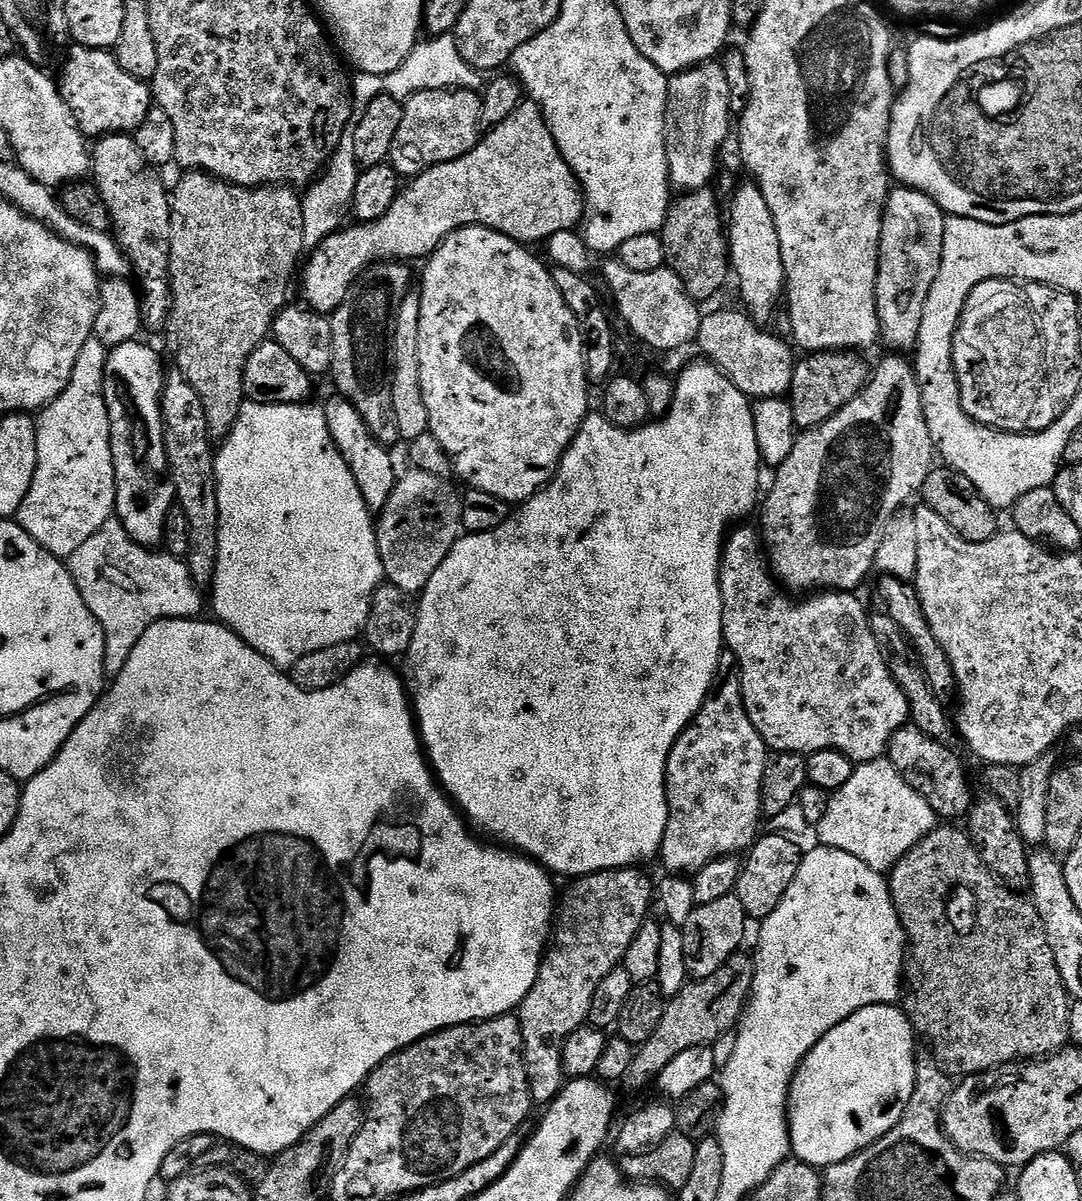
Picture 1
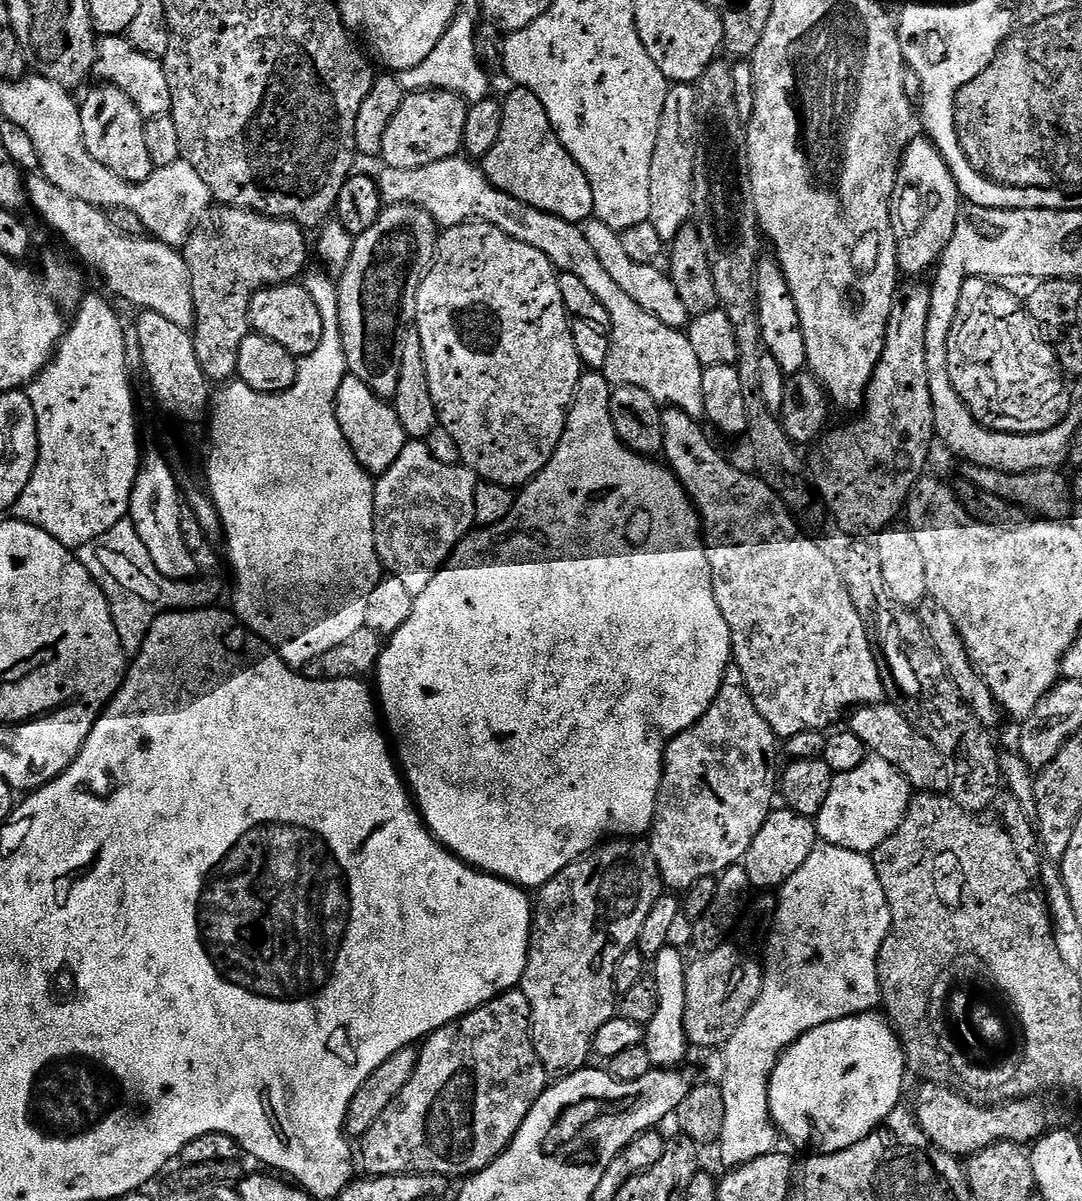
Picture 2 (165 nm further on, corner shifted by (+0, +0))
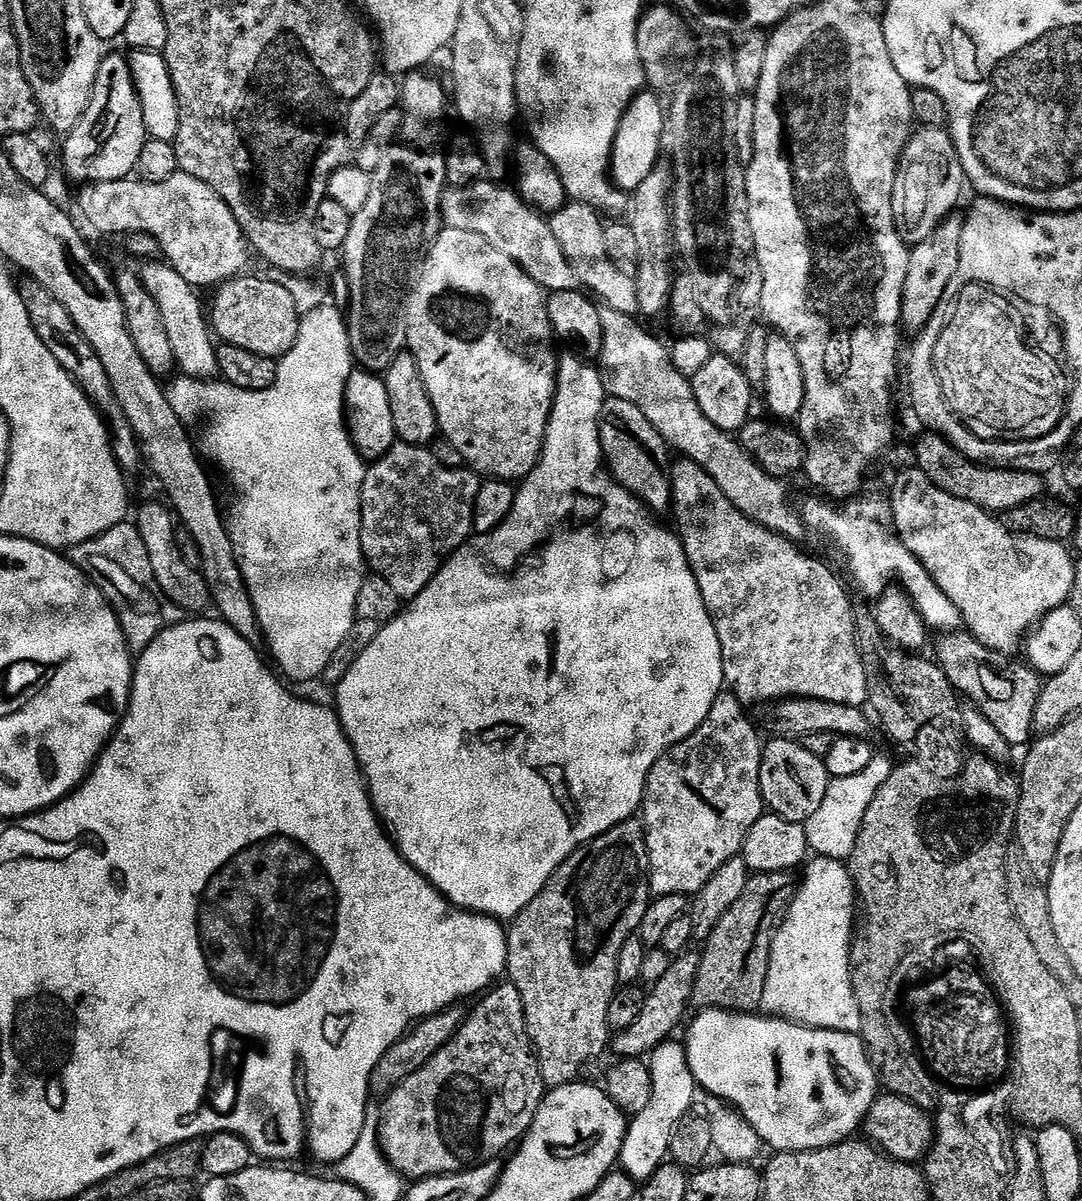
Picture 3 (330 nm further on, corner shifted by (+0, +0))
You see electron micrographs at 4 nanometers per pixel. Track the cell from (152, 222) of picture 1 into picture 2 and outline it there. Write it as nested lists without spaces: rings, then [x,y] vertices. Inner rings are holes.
[[[96,88],[80,104],[82,138],[86,150],[118,178],[128,184],[141,184],[154,171],[145,143],[145,117],[140,115],[134,102],[120,88]]]

